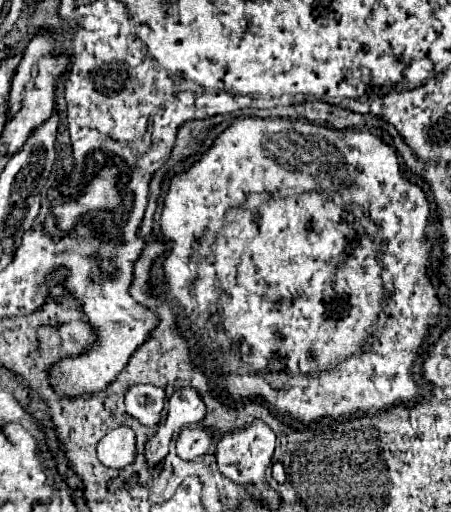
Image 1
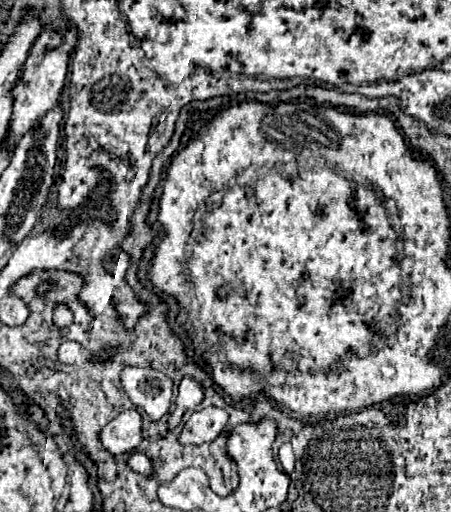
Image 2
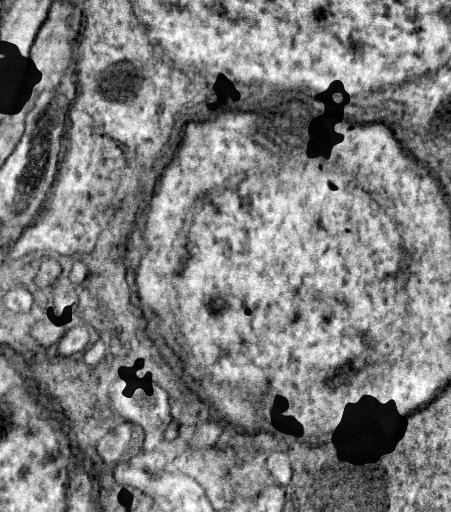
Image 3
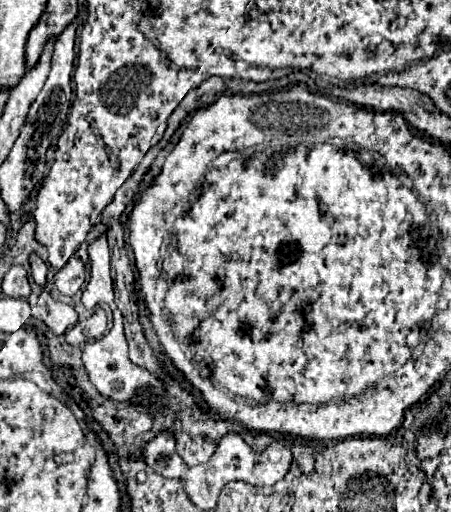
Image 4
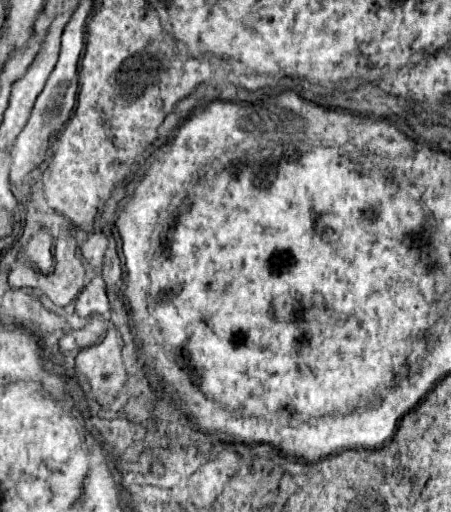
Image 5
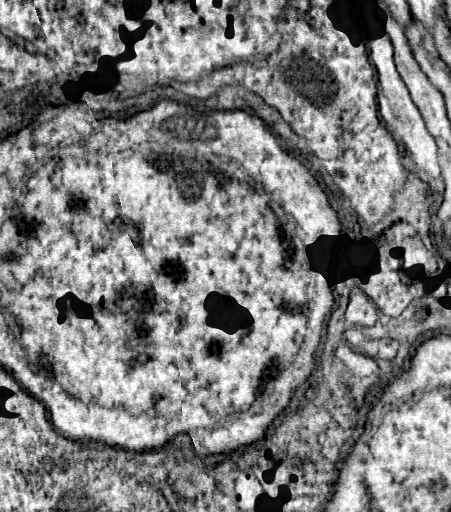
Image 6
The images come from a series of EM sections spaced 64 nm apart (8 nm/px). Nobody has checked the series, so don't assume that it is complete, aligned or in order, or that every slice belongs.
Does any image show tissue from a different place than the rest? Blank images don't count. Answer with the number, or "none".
none

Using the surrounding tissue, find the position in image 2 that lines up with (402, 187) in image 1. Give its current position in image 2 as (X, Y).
(407, 174)

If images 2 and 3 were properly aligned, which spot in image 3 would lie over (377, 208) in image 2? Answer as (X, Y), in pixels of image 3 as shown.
(372, 221)

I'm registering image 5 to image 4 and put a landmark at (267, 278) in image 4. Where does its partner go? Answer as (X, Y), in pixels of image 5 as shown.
(260, 288)

